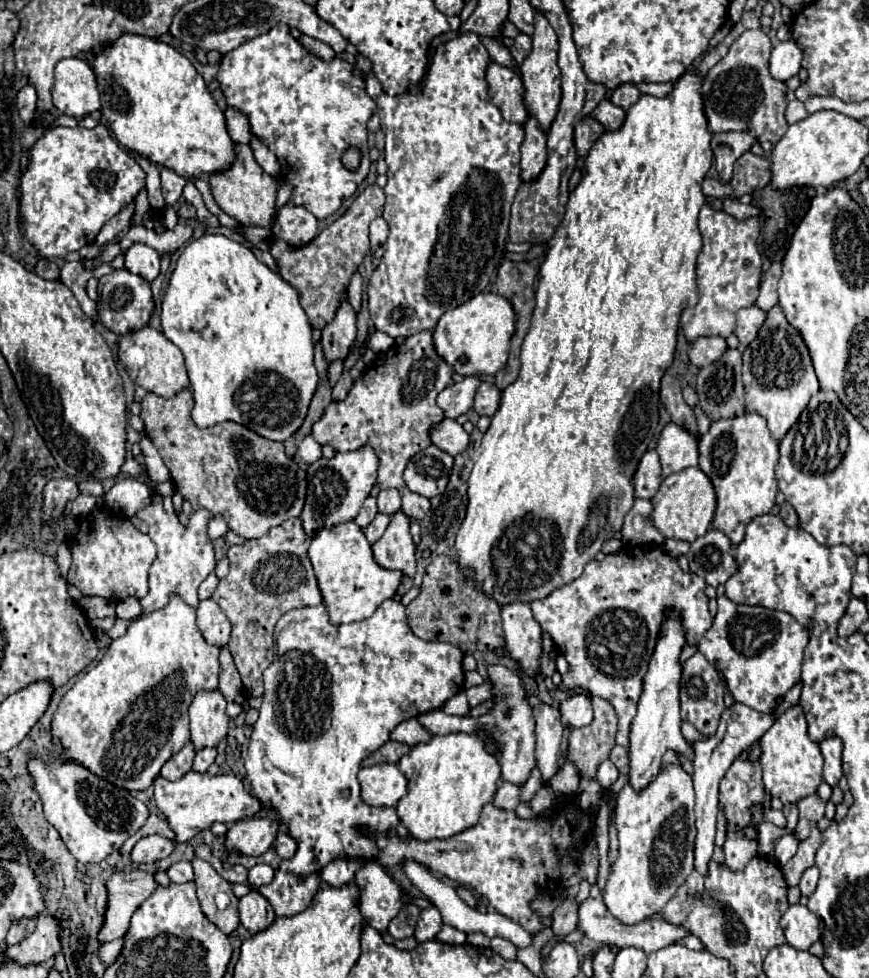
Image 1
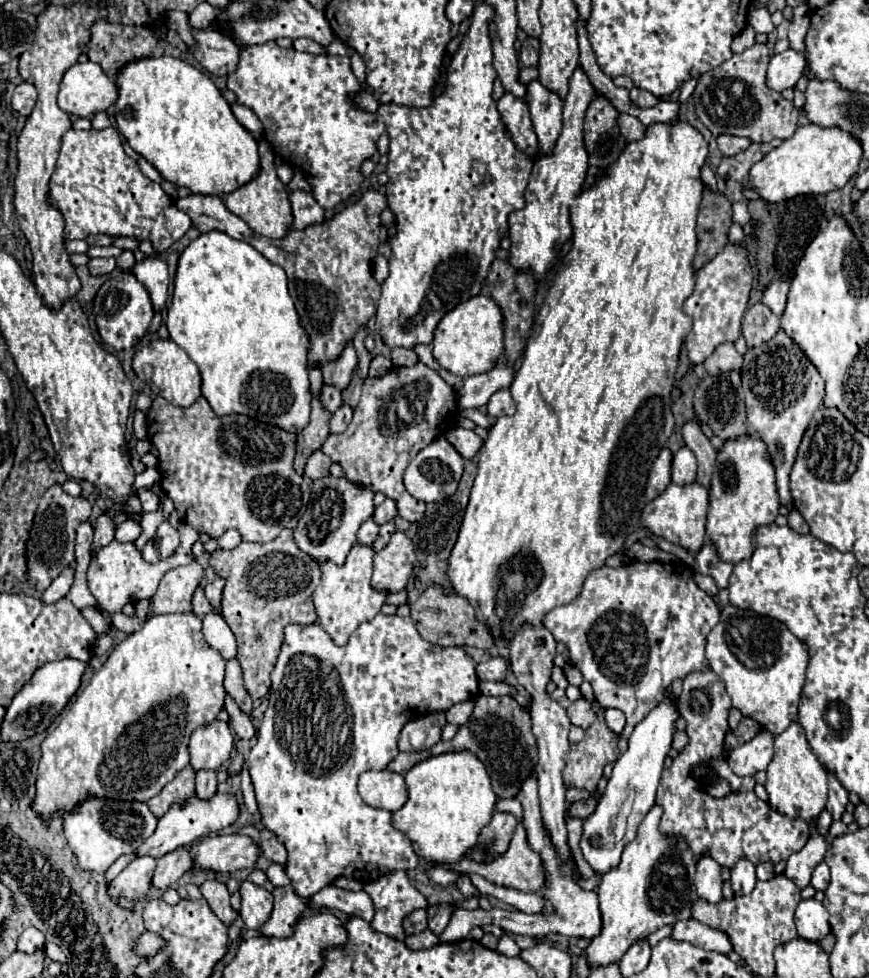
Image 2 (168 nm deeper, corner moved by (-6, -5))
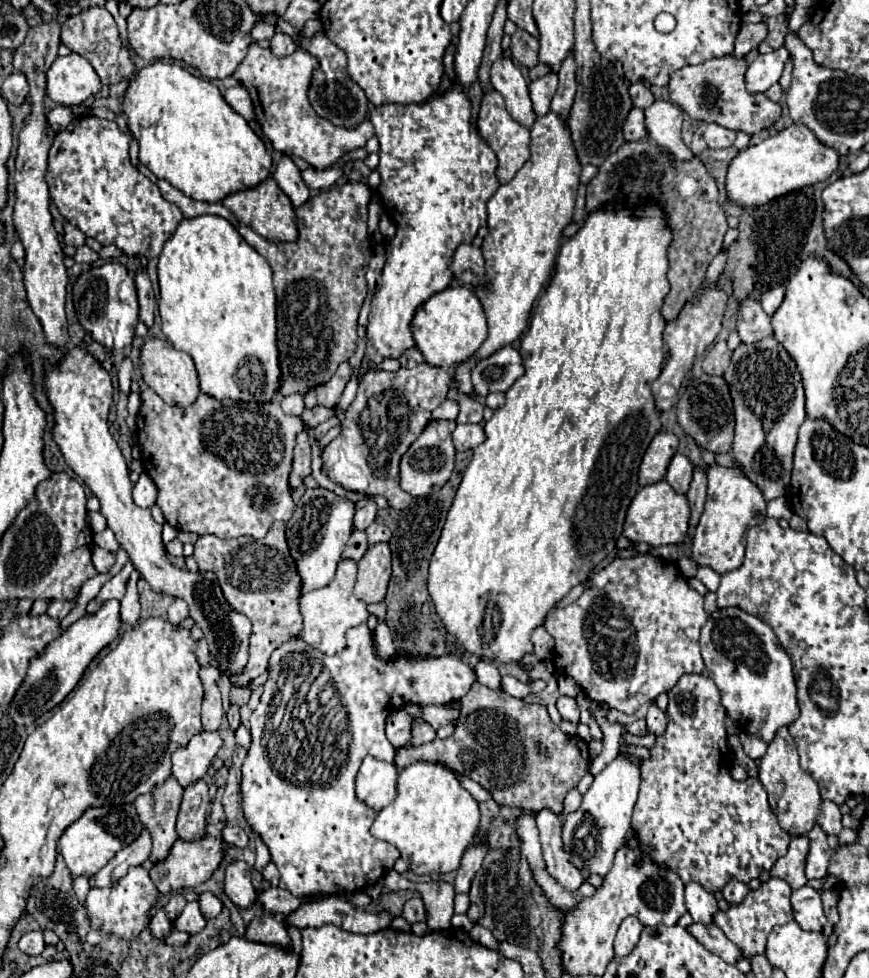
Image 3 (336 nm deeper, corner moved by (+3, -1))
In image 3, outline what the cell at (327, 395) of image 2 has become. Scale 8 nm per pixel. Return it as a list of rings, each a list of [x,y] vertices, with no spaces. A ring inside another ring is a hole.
[[[311,408],[311,410],[305,410],[305,412],[301,414],[301,422],[307,424],[307,426],[311,426],[311,428],[315,428],[317,424],[329,420],[333,414],[335,414],[335,412],[333,412],[333,410],[327,410],[327,408]]]

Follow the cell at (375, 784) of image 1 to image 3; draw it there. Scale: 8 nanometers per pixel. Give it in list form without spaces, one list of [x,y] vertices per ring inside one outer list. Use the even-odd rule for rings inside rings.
[[[367,756],[357,774],[357,798],[375,812],[395,800],[397,768]]]

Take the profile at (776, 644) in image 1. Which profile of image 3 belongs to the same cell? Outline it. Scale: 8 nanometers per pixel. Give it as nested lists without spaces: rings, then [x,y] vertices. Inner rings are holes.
[[[739,608],[715,610],[701,630],[701,654],[705,660],[707,674],[713,678],[713,682],[721,690],[721,704],[725,712],[733,720],[737,720],[741,726],[745,726],[747,732],[759,736],[763,742],[769,744],[779,728],[789,726],[793,720],[797,720],[799,706],[797,706],[791,660],[785,654],[785,650],[777,644],[777,636],[773,634],[773,630],[763,620]]]

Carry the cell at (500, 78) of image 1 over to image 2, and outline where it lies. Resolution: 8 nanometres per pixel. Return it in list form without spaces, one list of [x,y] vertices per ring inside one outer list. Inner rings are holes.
[[[506,92],[498,100],[498,112],[500,112],[508,132],[512,134],[512,140],[516,142],[516,146],[530,156],[536,156],[538,140],[534,134],[534,126],[530,120],[530,110],[528,110],[526,100],[514,96],[512,92]]]

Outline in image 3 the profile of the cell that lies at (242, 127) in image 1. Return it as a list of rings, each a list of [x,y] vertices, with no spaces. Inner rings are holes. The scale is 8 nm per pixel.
[[[239,84],[239,86],[233,86],[225,92],[225,100],[227,104],[239,112],[245,120],[253,120],[255,112],[253,112],[253,104],[251,104],[251,98],[249,98],[249,92]]]

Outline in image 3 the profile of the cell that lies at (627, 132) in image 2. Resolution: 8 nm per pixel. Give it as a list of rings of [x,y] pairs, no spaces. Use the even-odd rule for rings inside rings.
[[[631,108],[627,120],[625,120],[625,128],[623,128],[623,136],[627,142],[633,140],[641,140],[647,136],[647,128],[645,128],[645,114],[641,108]]]

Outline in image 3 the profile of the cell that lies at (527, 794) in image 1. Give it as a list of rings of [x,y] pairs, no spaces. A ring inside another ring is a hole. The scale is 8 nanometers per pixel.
[[[459,776],[459,782],[461,782],[461,786],[463,786],[477,802],[483,802],[483,800],[489,800],[489,798],[491,798],[491,794],[489,794],[485,788],[481,788],[477,782],[473,782],[471,778]]]

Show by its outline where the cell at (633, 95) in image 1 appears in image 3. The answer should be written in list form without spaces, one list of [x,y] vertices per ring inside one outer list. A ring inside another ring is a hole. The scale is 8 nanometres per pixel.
[[[637,82],[637,84],[631,84],[629,86],[629,94],[631,94],[631,100],[637,108],[649,108],[657,98],[655,94],[649,90],[649,86]]]

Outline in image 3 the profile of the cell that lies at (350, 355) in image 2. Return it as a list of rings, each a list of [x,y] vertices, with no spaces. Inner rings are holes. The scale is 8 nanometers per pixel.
[[[349,362],[341,364],[341,368],[335,372],[333,380],[329,380],[329,384],[323,384],[321,388],[313,388],[313,392],[305,394],[305,408],[313,408],[313,406],[325,406],[325,408],[335,408],[339,404],[339,398],[343,394],[345,384],[351,378],[351,366]]]

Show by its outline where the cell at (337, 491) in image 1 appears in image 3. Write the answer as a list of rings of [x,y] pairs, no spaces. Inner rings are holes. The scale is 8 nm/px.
[[[325,488],[305,490],[297,510],[287,522],[287,544],[301,578],[301,594],[329,586],[333,582],[341,552],[353,532],[353,514],[355,504],[351,500],[335,496]]]

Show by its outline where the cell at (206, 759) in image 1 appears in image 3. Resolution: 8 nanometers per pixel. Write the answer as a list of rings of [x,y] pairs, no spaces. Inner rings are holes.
[[[203,780],[185,788],[181,810],[177,816],[177,834],[181,840],[199,840],[205,836],[205,818],[207,818],[207,784]]]

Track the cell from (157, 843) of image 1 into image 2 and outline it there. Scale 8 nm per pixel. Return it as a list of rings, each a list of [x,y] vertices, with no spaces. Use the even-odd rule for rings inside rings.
[[[138,856],[134,858],[112,882],[110,882],[110,896],[124,908],[132,908],[136,900],[140,900],[154,876],[156,858],[152,856]]]

